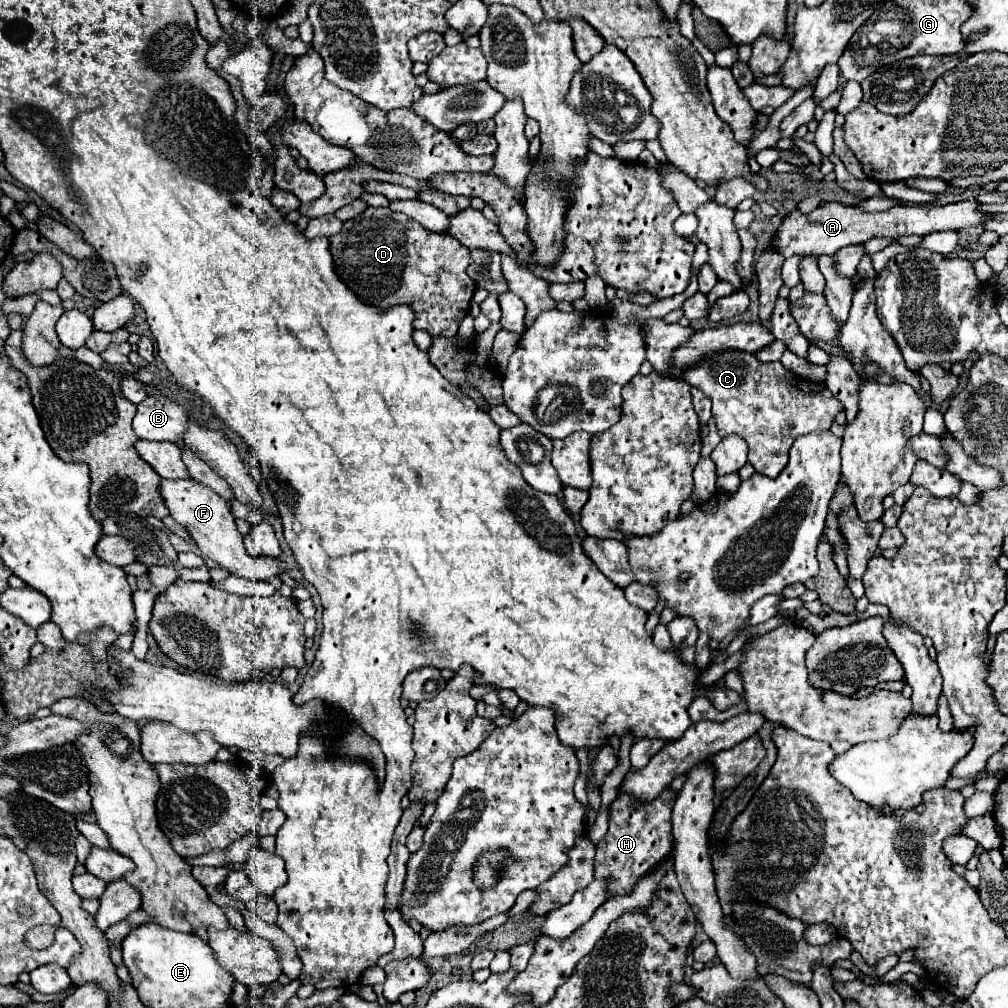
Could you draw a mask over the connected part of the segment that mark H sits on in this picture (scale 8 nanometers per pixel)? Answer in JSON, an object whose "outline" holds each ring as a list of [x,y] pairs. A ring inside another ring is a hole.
{"outline":[[[666,788],[654,802],[634,802],[632,796],[620,794],[610,806],[610,826],[606,836],[596,844],[596,878],[606,880],[608,898],[618,894],[630,894],[634,884],[658,868],[672,852],[672,834],[670,834],[670,812],[676,800],[676,792]]]}

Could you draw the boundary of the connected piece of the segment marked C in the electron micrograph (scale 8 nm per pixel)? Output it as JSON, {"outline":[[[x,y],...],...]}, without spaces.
{"outline":[[[718,352],[704,358],[698,366],[680,374],[690,386],[706,392],[714,402],[732,402],[732,408],[712,408],[718,434],[738,434],[748,442],[748,462],[758,474],[776,478],[788,464],[788,450],[798,436],[816,430],[828,430],[834,416],[844,410],[842,404],[828,394],[824,384],[796,378],[780,362],[762,364],[748,352]]]}

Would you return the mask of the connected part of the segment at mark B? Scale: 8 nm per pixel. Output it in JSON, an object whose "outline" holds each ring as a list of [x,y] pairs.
{"outline":[[[146,396],[138,404],[138,412],[132,420],[134,434],[140,440],[168,440],[180,442],[186,430],[186,412],[174,400],[162,396]]]}

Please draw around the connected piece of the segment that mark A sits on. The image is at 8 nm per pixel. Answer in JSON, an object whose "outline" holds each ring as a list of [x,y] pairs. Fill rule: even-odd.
{"outline":[[[974,198],[958,202],[958,204],[948,204],[948,206],[904,204],[904,206],[896,206],[886,212],[876,212],[876,214],[864,212],[856,206],[846,206],[840,202],[826,202],[808,214],[802,214],[800,210],[790,212],[780,224],[780,228],[776,230],[776,236],[770,246],[776,252],[780,252],[784,258],[790,258],[794,254],[820,256],[820,254],[834,254],[840,248],[850,246],[850,244],[862,244],[870,238],[900,238],[908,234],[926,236],[938,230],[962,230],[972,224],[984,222],[984,218],[986,216],[978,210],[978,202]],[[872,234],[894,234],[894,236],[872,236]]]}

